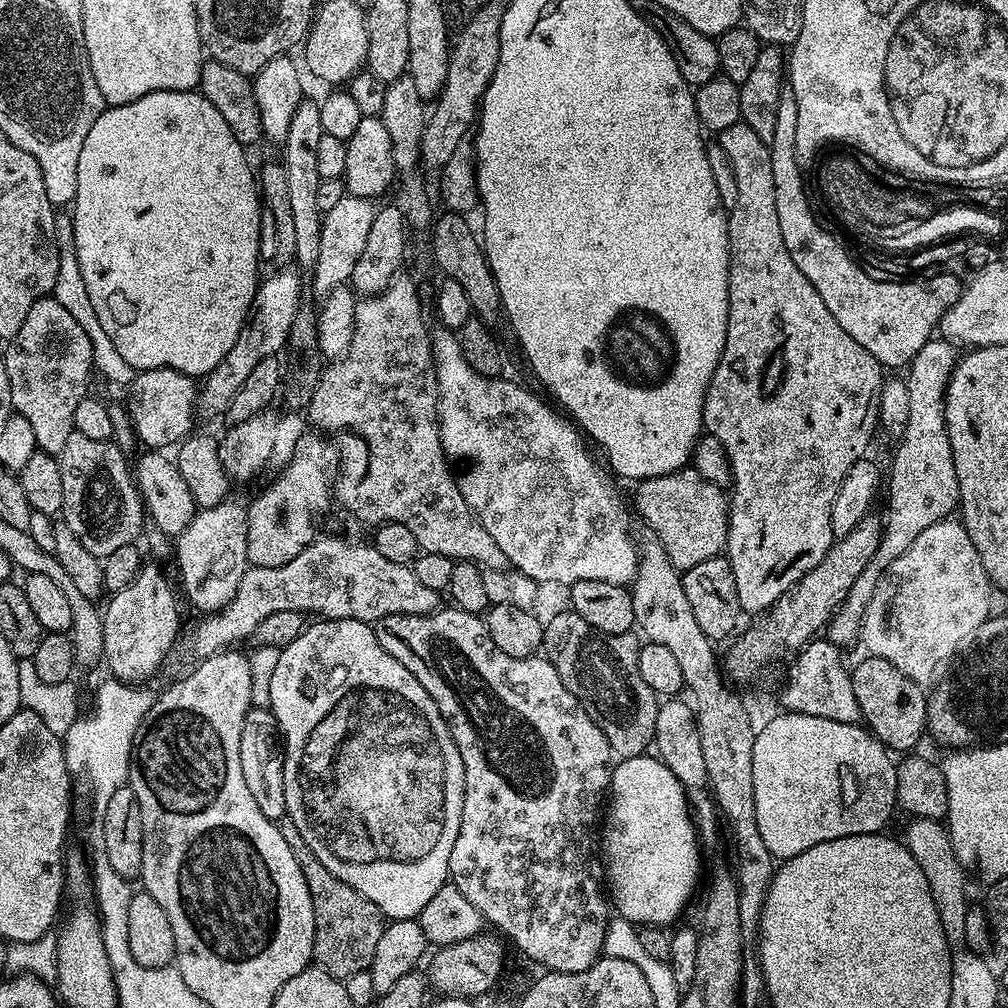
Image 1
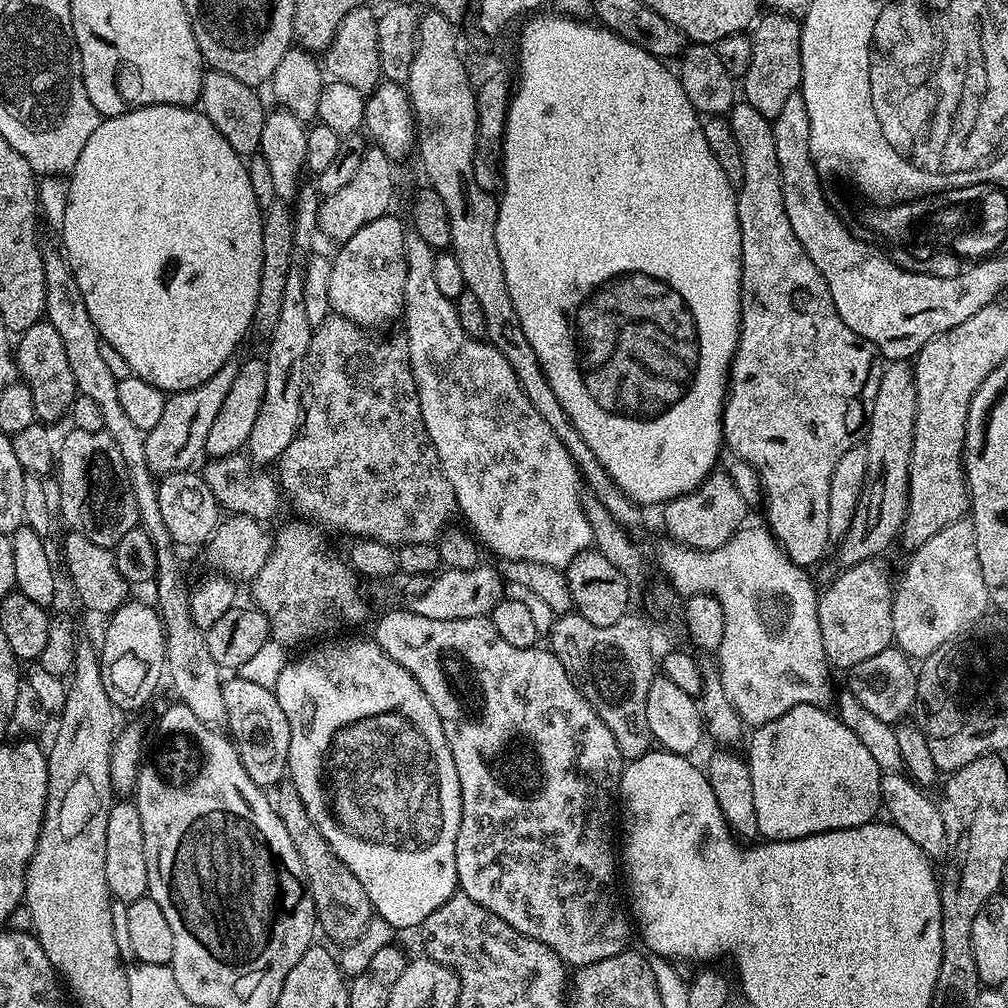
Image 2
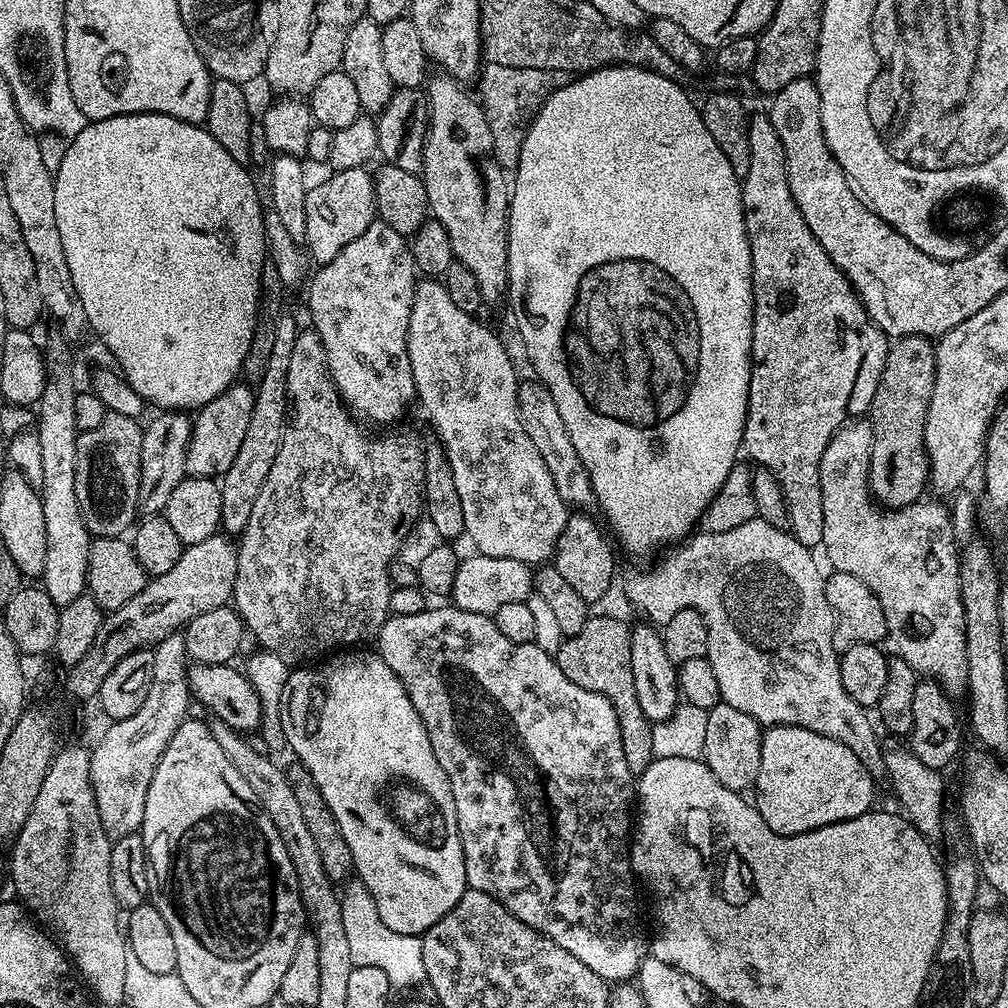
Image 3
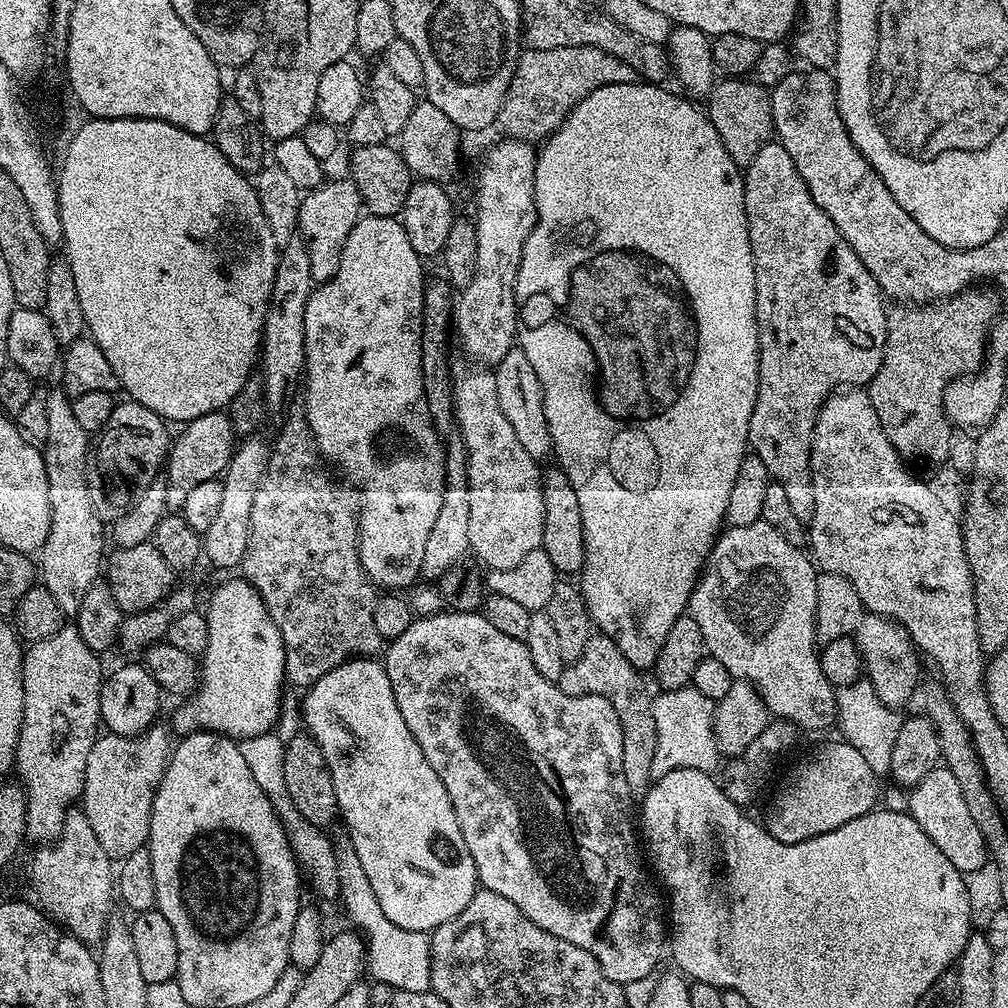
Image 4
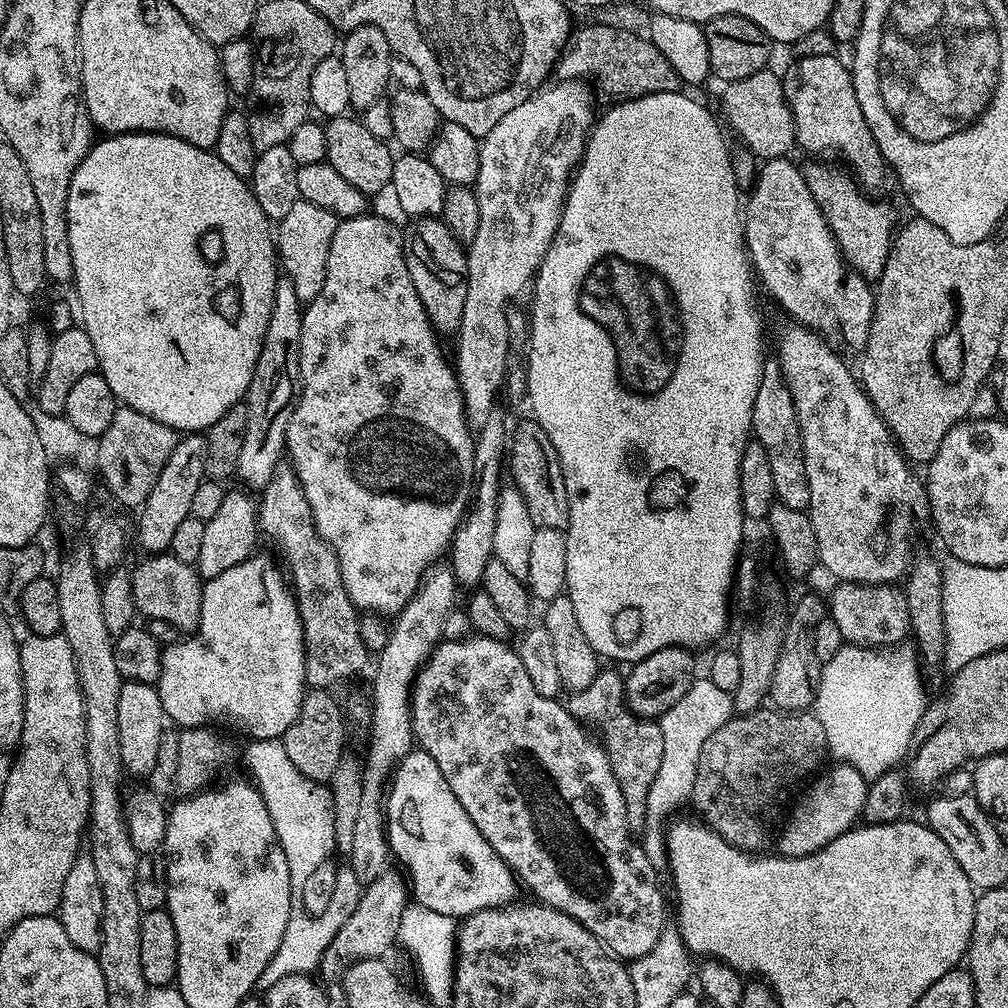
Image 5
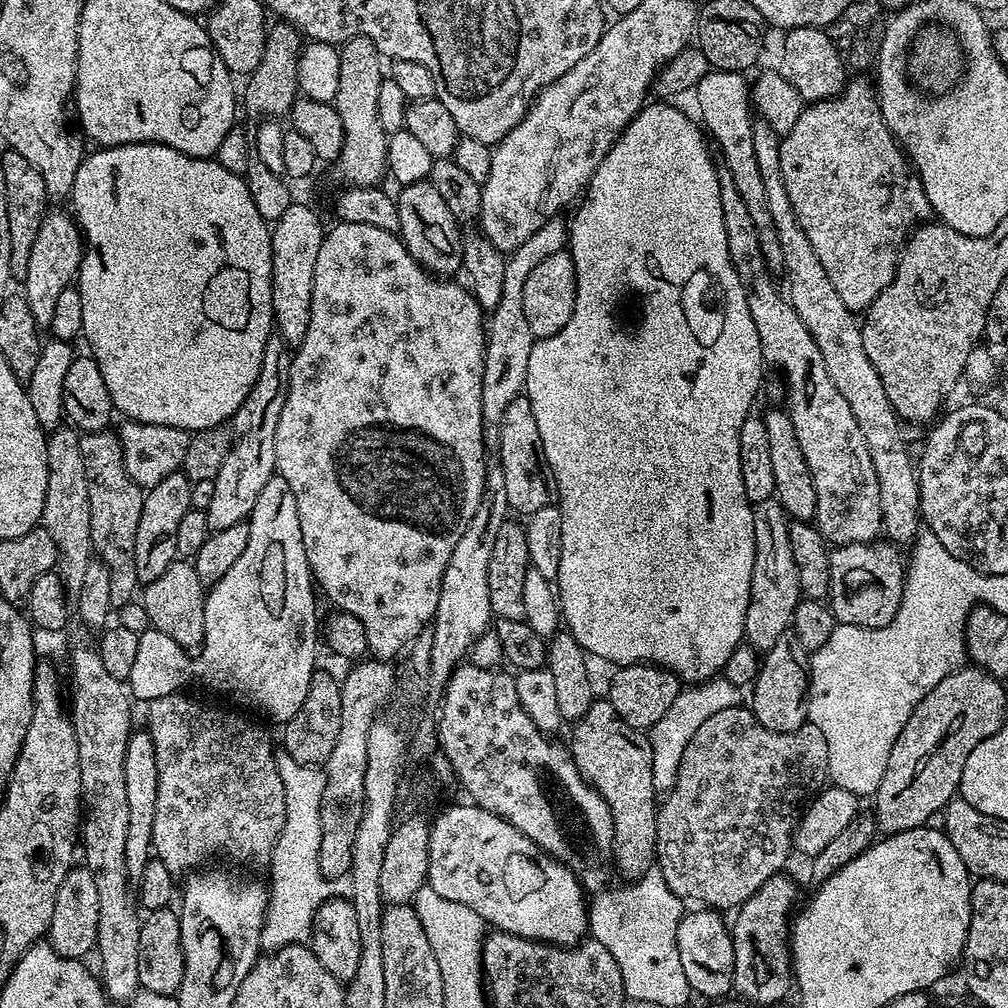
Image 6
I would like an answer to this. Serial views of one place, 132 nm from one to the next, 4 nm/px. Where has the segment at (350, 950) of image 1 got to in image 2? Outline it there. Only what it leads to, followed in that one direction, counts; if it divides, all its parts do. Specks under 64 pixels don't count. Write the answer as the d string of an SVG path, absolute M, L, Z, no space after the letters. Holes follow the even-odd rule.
M291 779L280 781L274 792L274 803L277 814L282 818L282 826L286 826L286 834L290 834L290 842L294 842L294 850L298 850L298 858L302 858L302 870L306 870L306 882L314 898L319 931L325 932L333 940L333 945L354 943L374 919L372 903L370 898L366 898L366 890L362 890L362 882L358 882L350 866L346 866L346 862L330 850L330 842L322 838L322 830L310 822L306 806L302 806L302 798L298 798L298 790L294 790Z

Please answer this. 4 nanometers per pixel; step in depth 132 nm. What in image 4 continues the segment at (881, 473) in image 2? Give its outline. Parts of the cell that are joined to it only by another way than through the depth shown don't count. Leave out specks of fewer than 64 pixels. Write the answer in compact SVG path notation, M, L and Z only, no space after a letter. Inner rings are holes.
M976 286L958 296L949 296L946 300L931 304L896 306L891 309L884 361L882 366L878 366L878 374L874 374L872 381L867 384L866 391L874 406L874 414L878 414L878 422L882 422L882 430L886 430L886 438L890 438L894 450L898 450L905 461L921 460L924 464L943 466L949 463L954 428L944 413L944 395L953 380L977 372L984 363L988 333L1001 311L996 301L997 293L983 292L980 288L983 287Z

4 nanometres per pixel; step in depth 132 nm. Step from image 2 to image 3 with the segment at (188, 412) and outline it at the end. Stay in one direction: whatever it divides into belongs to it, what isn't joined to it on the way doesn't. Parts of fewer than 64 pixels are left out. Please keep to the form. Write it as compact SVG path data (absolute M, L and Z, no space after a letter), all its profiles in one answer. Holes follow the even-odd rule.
M162 410L156 420L145 423L142 438L142 454L139 462L139 502L141 515L163 513L171 491L187 476L185 470L189 438L192 436L191 417L180 410ZM188 416L188 417L187 417Z

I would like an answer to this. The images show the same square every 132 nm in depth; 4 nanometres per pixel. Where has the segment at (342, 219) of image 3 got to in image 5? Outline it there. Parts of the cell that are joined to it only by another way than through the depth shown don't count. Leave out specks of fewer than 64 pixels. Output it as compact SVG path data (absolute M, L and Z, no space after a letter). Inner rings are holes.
M298 199L286 213L286 218L278 221L274 232L274 243L279 267L283 275L294 282L294 294L298 294L301 302L313 300L322 290L322 282L326 282L326 262L330 258L330 238L334 238L334 230L338 223L336 215L324 210L312 202Z

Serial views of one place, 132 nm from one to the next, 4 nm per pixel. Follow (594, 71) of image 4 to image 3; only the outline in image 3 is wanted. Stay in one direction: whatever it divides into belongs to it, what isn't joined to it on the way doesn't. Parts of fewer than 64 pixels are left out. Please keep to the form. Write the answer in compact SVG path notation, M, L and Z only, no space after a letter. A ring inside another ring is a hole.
M485 63L478 73L479 80L478 99L481 110L486 114L486 126L490 126L492 139L491 159L495 160L501 169L514 170L522 154L524 133L532 123L533 116L543 106L544 99L551 92L569 83L569 73L556 72L553 68L534 70Z

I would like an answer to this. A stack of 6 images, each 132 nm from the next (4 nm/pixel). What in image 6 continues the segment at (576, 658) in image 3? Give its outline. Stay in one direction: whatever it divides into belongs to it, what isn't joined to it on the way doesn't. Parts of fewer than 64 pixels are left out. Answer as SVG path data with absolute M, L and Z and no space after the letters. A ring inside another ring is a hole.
M607 698L593 699L590 710L582 714L580 720L571 725L572 744L570 751L574 766L584 781L608 803L612 815L614 836L612 838L612 863L617 873L625 876L625 881L635 882L644 875L647 868L653 867L656 862L656 813L658 811L657 790L654 786L654 774L652 773L652 747L647 735L641 729L626 726L622 718L610 706Z

